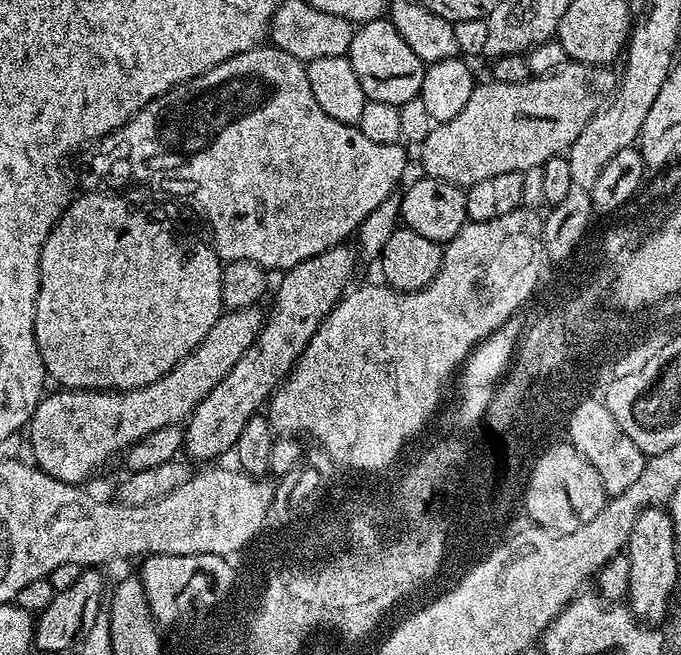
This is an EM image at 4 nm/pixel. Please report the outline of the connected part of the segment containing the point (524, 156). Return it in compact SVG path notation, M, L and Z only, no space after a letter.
M569 62L548 76L530 78L521 84L477 83L470 94L470 102L462 106L453 120L437 123L430 130L423 144L419 145L420 160L424 163L425 177L433 180L445 180L451 184L471 186L494 174L507 172L524 173L531 167L538 167L551 156L567 153L567 150L582 132L582 126L611 97L618 76L604 66Z

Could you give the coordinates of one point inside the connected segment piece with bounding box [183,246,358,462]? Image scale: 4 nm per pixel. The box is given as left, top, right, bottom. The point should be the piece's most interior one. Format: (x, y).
(308, 292)

